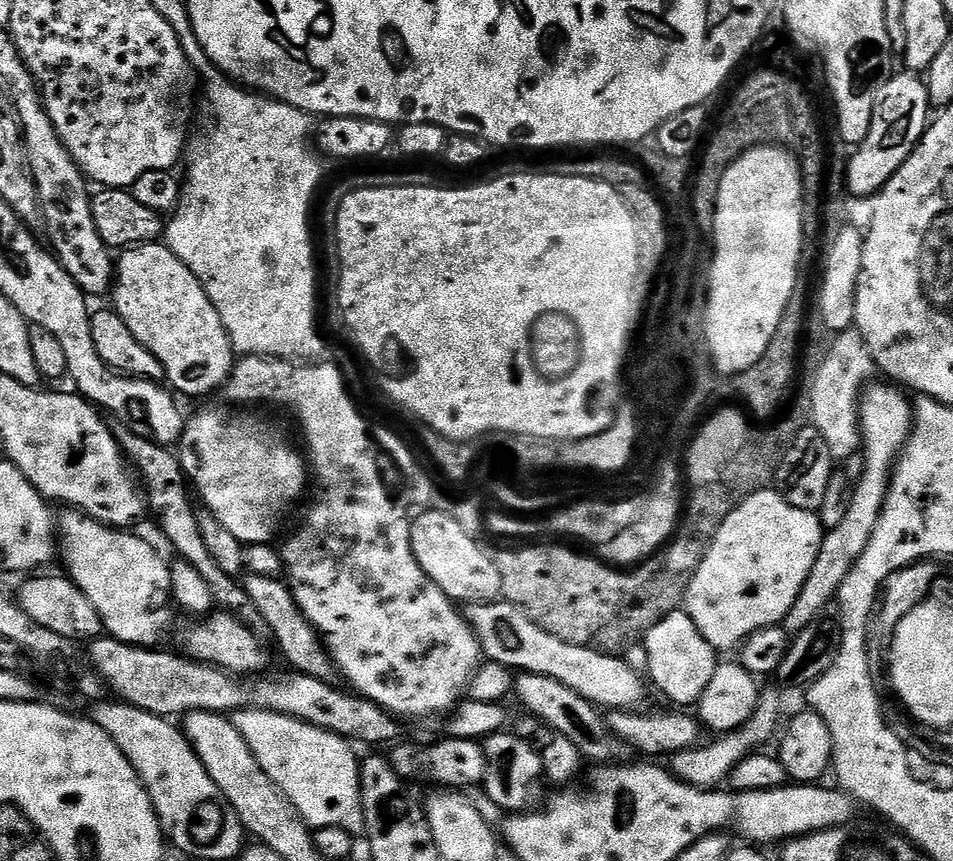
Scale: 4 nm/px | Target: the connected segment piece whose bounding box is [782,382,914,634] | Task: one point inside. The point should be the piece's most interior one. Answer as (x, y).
(886, 417)

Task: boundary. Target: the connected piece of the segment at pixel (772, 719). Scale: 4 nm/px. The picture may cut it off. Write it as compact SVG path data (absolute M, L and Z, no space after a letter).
M763 689L756 710L742 727L725 733L718 741L708 746L697 746L686 751L675 753L670 760L672 774L697 788L713 789L719 787L744 756L755 753L774 734L780 720L780 696L774 690Z

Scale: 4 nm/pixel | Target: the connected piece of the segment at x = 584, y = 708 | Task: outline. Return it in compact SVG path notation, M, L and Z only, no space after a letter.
M522 672L515 677L514 696L515 699L520 699L525 713L535 716L553 732L566 734L566 738L570 738L570 742L578 746L581 757L585 761L612 762L617 759L615 756L622 751L622 745L608 729L601 709L591 704L586 698L582 698L582 694L570 690L570 686L562 686L562 682L554 678L546 678L542 674Z

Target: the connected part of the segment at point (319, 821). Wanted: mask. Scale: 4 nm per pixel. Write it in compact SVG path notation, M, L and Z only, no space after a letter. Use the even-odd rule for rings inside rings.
M242 708L239 712L231 713L230 719L232 725L242 734L242 738L246 738L246 746L250 746L262 770L266 770L266 774L280 787L309 828L315 830L336 824L353 834L363 833L364 807L360 801L361 761L358 756L356 760L356 752L352 749L355 747L345 737L327 732L325 728L308 724L304 720L297 720L295 716L284 716L281 712L261 708Z

